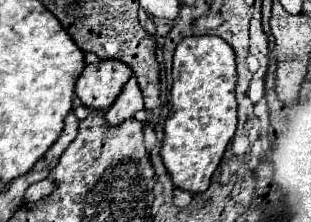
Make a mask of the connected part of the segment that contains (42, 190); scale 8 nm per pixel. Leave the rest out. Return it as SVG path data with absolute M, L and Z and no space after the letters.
M43 179L43 181L39 181L39 183L35 183L35 185L29 187L29 191L27 191L27 201L39 201L39 199L51 195L53 189L55 189L55 181Z

